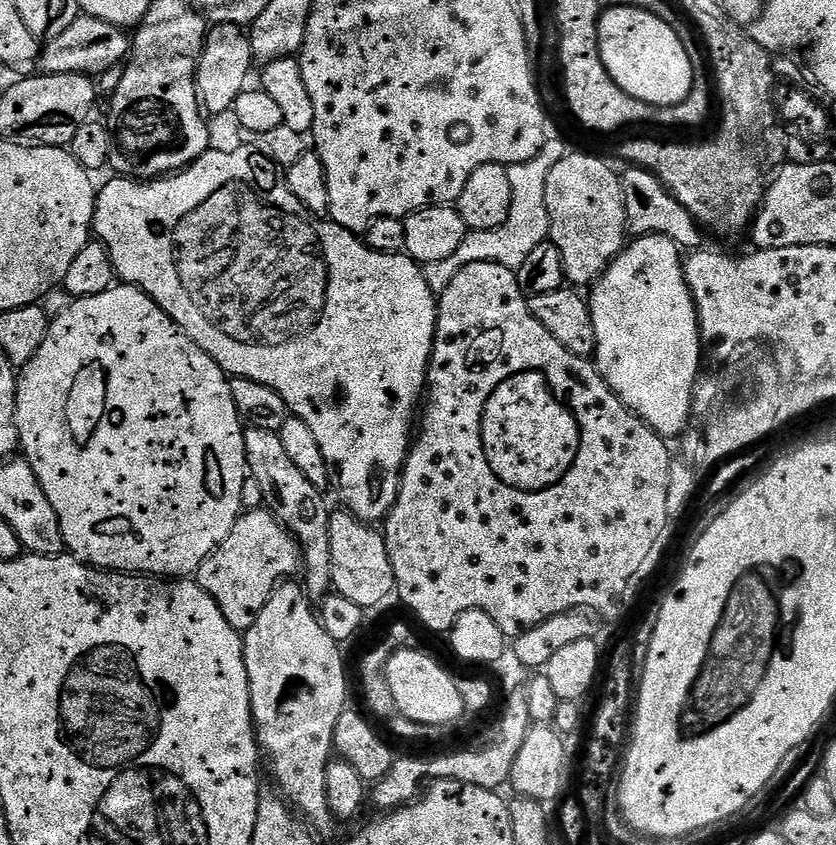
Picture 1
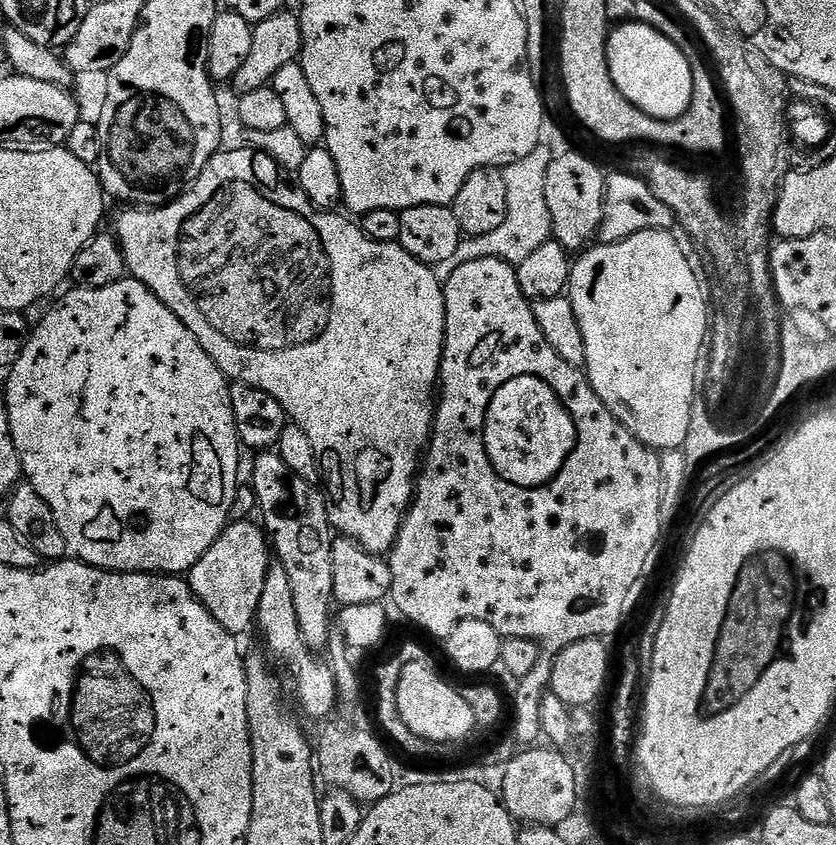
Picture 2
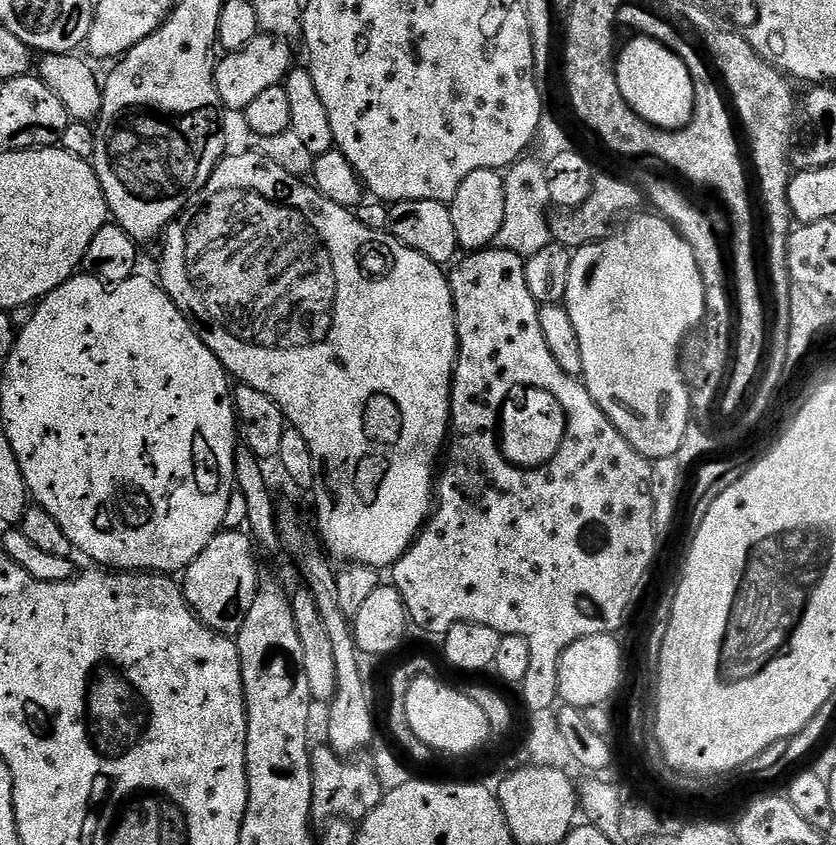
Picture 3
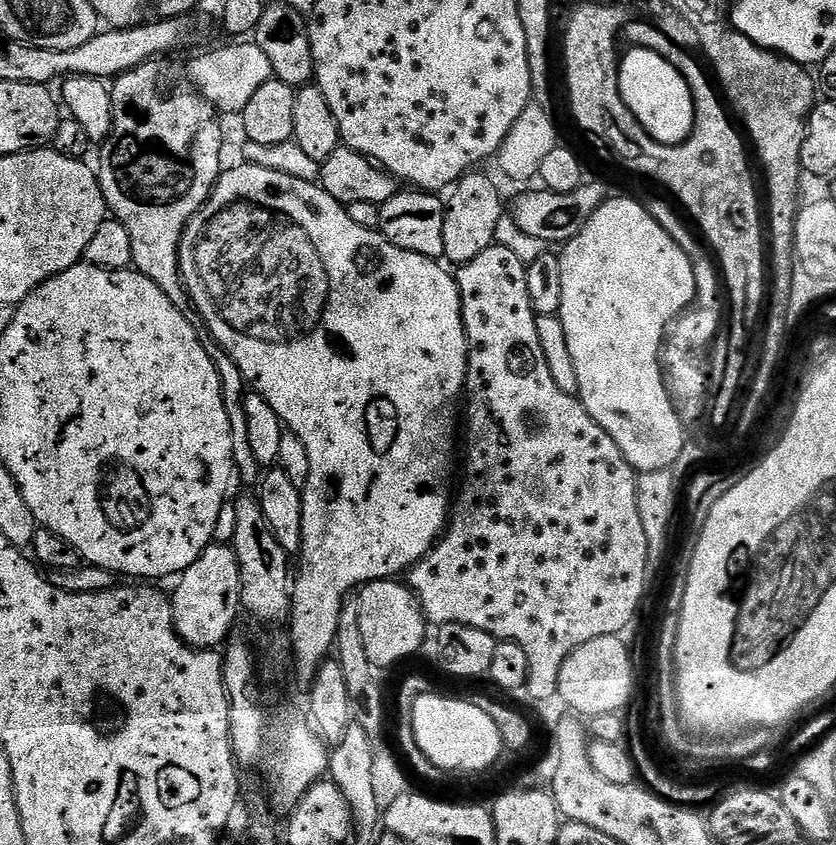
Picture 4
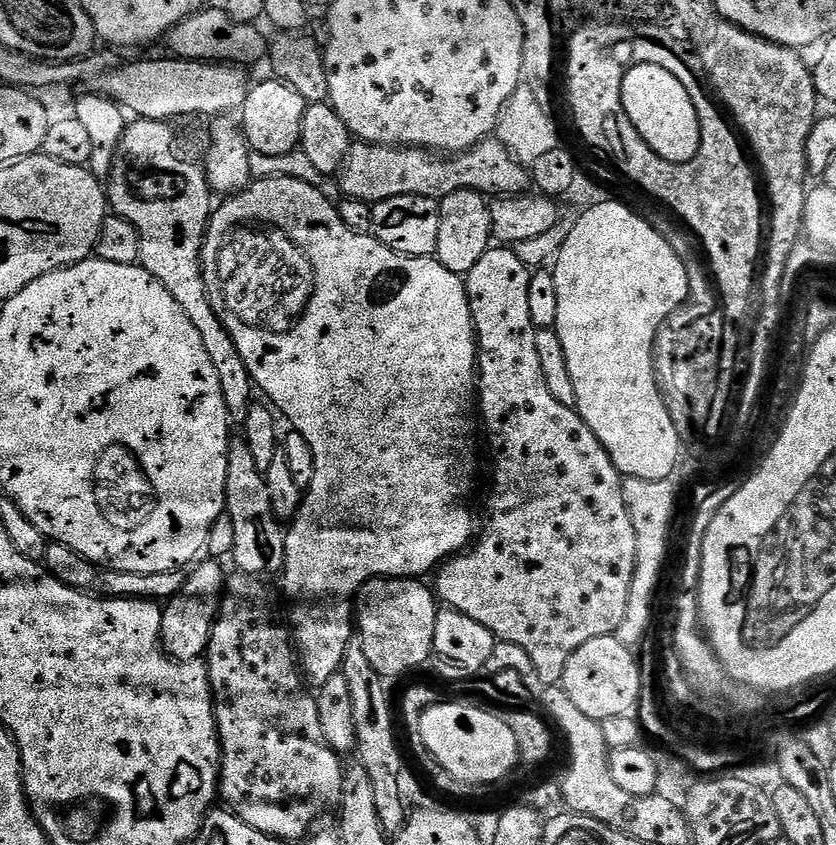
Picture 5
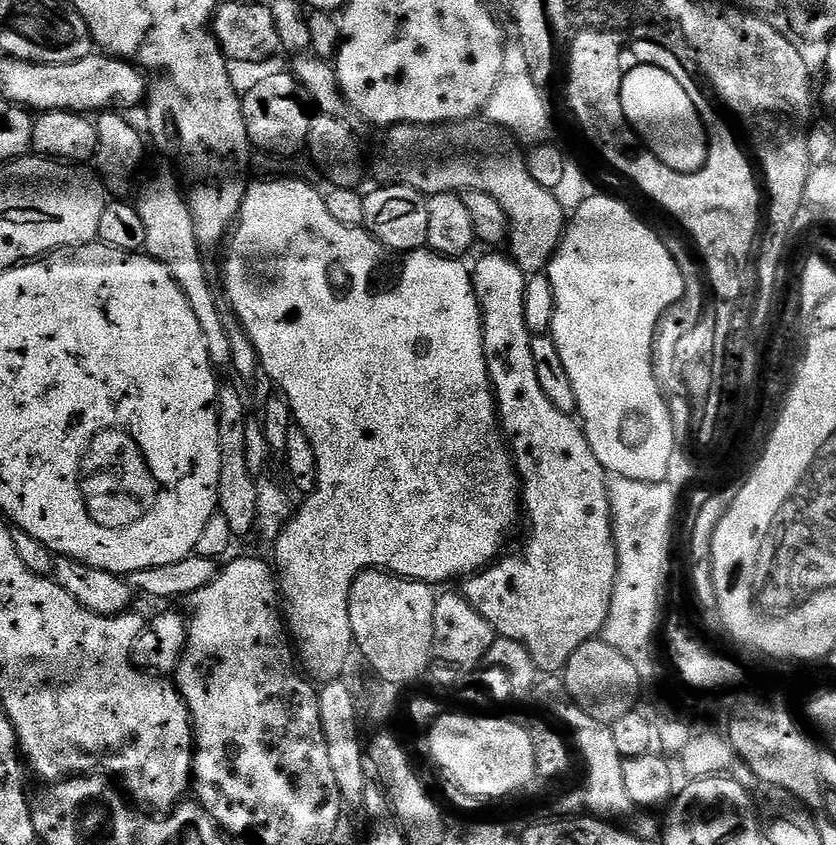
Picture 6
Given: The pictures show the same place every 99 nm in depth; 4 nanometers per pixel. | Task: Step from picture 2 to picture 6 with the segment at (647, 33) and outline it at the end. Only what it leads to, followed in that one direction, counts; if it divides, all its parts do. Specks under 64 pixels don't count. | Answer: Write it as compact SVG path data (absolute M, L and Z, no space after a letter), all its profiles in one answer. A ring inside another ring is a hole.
M636 64L624 75L624 81L620 84L620 97L628 123L666 166L684 173L696 172L704 166L708 160L708 134L705 131L705 123L689 94L686 94L686 90L672 72L656 68L652 64Z

